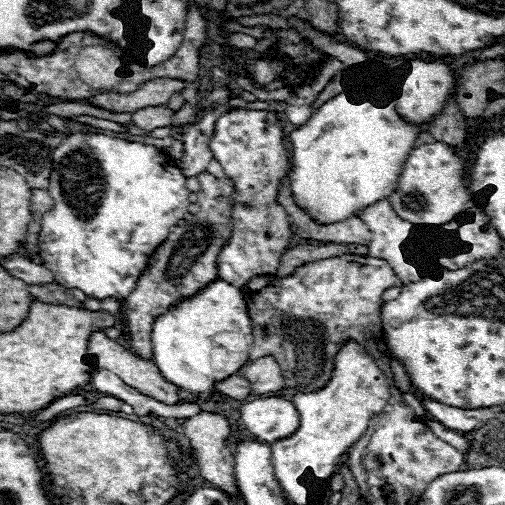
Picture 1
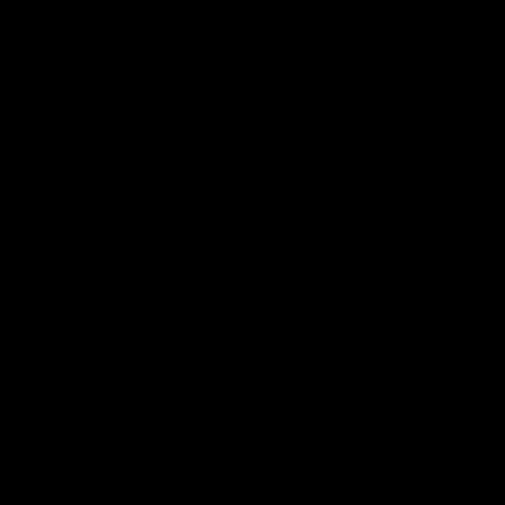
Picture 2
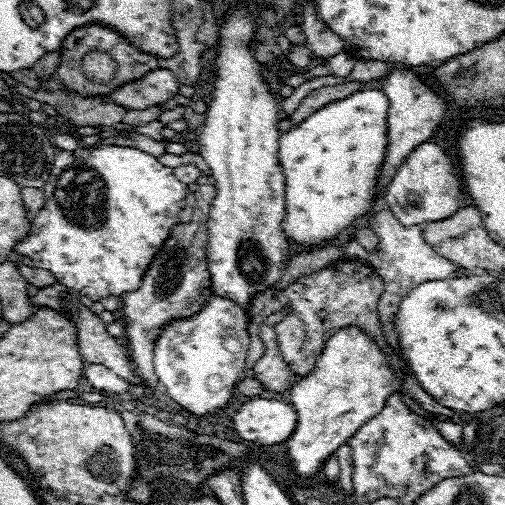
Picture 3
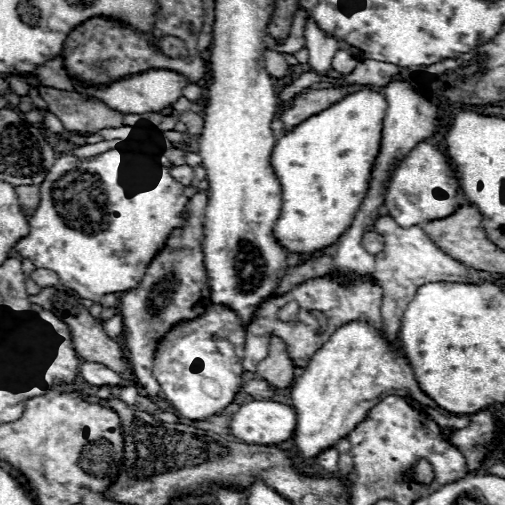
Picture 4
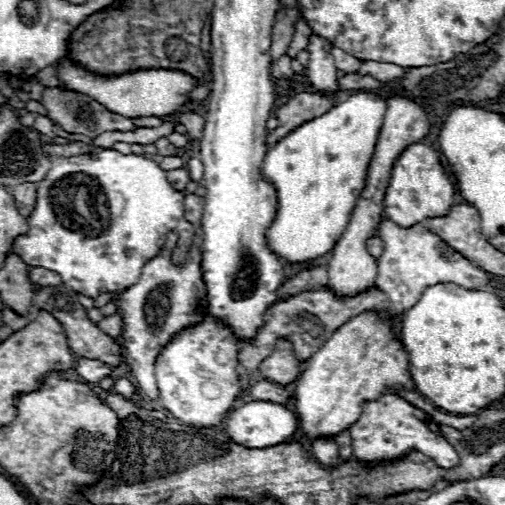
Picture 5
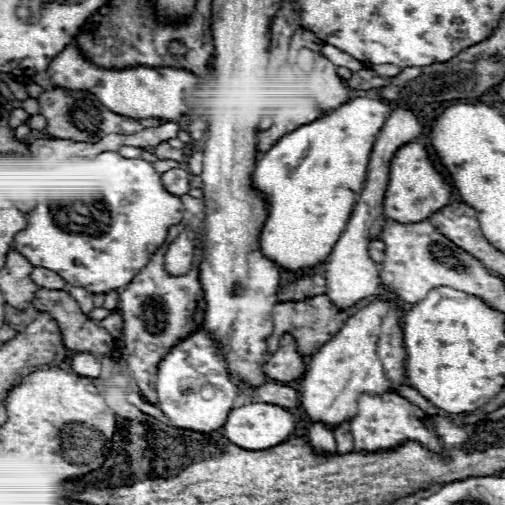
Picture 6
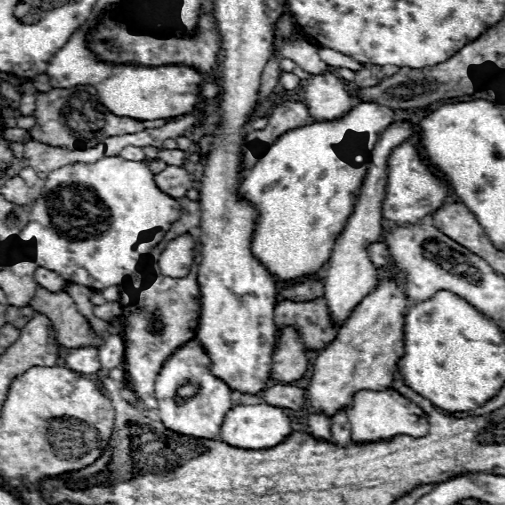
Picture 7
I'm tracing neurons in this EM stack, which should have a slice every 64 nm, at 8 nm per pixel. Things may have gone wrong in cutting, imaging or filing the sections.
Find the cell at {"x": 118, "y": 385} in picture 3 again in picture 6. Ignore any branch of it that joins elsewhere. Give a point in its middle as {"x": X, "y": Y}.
{"x": 87, "y": 365}

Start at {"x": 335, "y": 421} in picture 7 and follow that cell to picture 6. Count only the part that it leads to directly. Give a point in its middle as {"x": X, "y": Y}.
{"x": 343, "y": 436}

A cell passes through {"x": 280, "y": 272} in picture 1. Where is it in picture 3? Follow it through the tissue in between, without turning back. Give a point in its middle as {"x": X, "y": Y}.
{"x": 303, "y": 264}

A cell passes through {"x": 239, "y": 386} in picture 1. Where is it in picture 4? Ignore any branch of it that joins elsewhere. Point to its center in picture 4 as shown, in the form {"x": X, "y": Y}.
{"x": 259, "y": 388}

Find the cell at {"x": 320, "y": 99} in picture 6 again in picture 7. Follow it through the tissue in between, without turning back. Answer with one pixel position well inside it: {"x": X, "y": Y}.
{"x": 328, "y": 99}

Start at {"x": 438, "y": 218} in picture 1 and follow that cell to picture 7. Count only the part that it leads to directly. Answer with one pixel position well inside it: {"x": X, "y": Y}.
{"x": 413, "y": 191}

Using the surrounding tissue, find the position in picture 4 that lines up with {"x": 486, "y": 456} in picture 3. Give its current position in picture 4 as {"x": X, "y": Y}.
{"x": 486, "y": 456}

